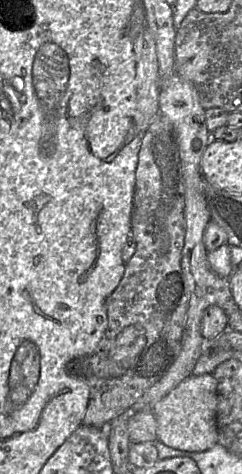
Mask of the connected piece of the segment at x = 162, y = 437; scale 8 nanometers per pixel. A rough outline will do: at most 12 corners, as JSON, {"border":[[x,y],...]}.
{"border":[[190,375],[152,412],[164,445],[218,443],[217,381]]}

